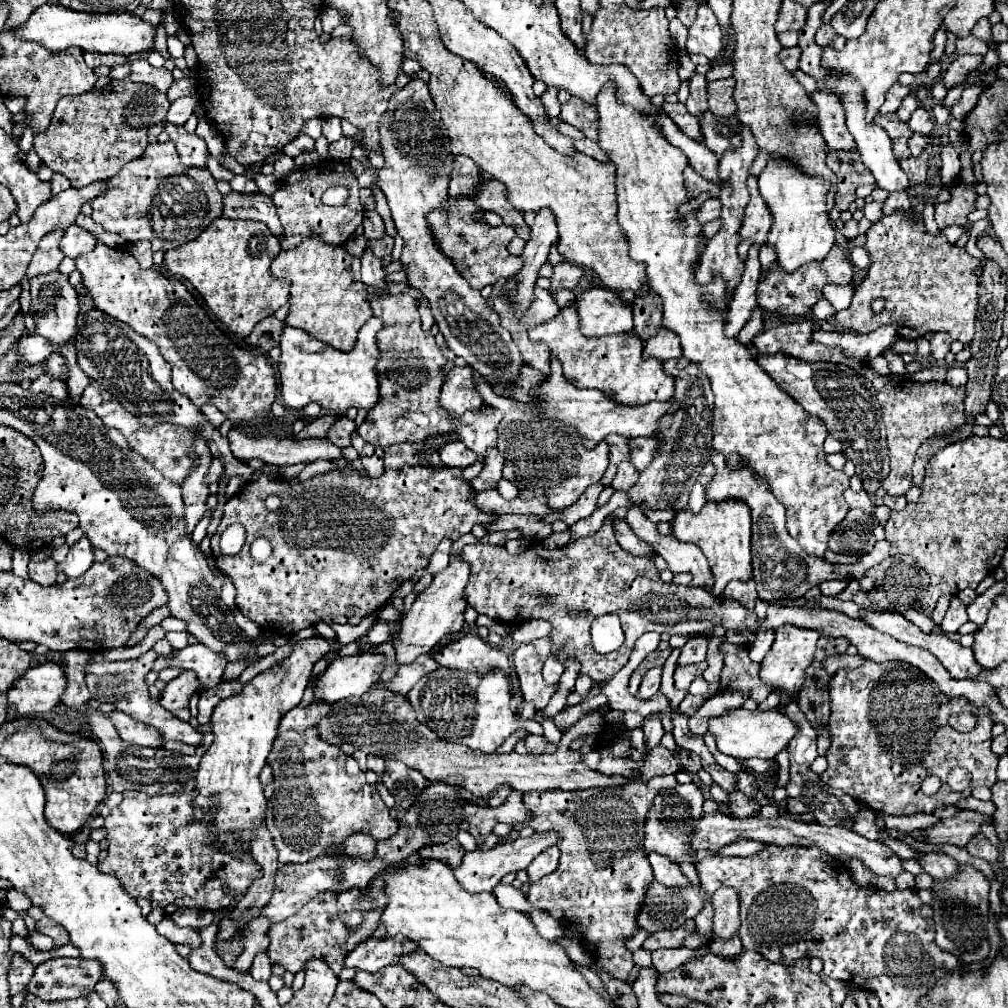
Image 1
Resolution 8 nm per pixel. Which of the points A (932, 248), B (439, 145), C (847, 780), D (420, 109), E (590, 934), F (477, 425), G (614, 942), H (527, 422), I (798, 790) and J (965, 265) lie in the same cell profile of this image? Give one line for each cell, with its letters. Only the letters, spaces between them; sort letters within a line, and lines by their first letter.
A J
B D
C
E G
F
H
I

